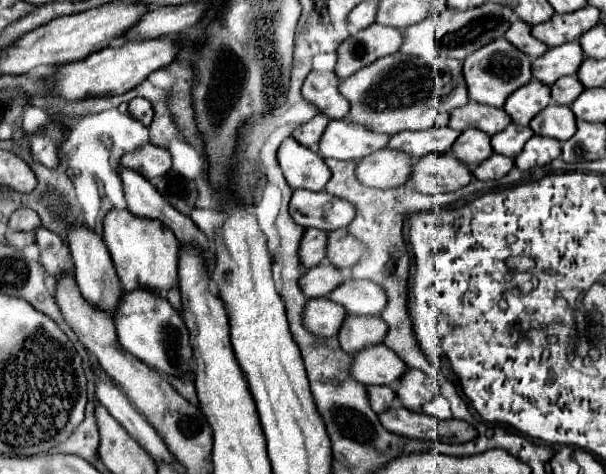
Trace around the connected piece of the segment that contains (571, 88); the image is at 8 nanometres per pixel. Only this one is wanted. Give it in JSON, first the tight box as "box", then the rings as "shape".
{"box":[552,74,584,106],"shape":[[[576,74],[564,76],[562,80],[558,80],[552,86],[552,98],[554,98],[556,104],[570,106],[582,94],[582,90],[584,90],[584,86],[582,86],[582,82],[580,82],[580,78]]]}

